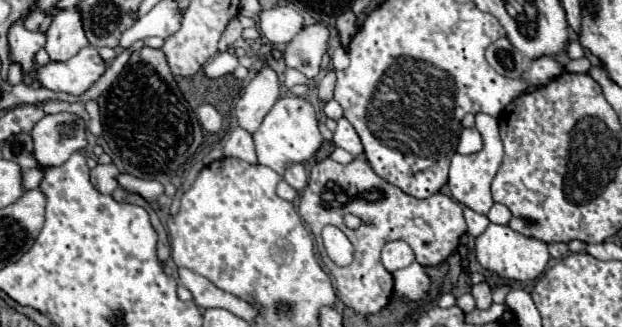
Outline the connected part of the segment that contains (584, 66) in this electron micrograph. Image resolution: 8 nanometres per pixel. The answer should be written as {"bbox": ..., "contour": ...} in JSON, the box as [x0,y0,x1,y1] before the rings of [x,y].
{"bbox":[565,57,591,73],"contour":[[[581,57],[581,59],[569,61],[569,63],[565,65],[565,69],[567,69],[569,73],[589,73],[591,63],[589,63],[589,59],[587,59],[587,57]]]}

